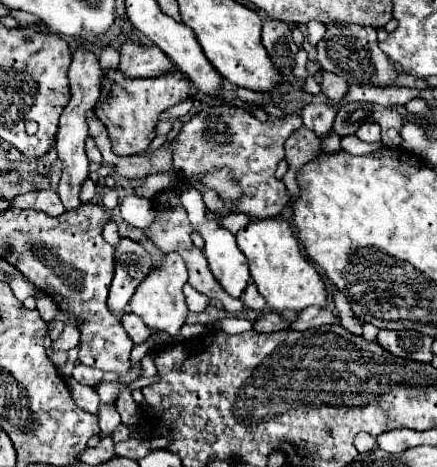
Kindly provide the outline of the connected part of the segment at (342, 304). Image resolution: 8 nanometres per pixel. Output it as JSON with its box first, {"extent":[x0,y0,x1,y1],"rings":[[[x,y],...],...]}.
{"extent":[333,290,362,335],"rings":[[[333,290],[333,302],[339,312],[340,323],[352,334],[362,335],[362,326],[359,321],[354,318],[351,304],[343,294],[339,294],[337,290]]]}

